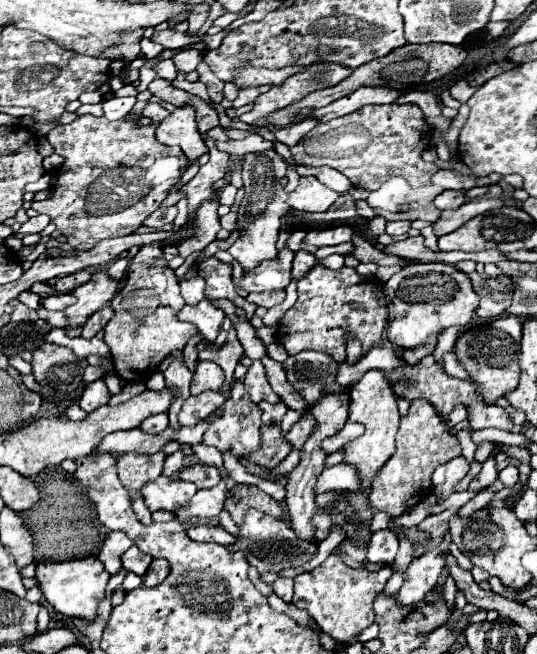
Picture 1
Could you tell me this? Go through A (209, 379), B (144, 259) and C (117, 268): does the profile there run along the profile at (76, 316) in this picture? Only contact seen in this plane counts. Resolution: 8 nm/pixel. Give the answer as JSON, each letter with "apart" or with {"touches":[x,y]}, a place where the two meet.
{"A":"apart","B":{"touches":[115,293]},"C":{"touches":[110,276]}}

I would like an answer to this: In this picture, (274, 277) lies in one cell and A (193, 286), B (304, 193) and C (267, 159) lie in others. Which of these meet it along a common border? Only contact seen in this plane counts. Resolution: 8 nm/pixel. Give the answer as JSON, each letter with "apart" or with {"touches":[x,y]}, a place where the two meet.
{"A":"apart","B":"apart","C":{"touches":[261,263]}}

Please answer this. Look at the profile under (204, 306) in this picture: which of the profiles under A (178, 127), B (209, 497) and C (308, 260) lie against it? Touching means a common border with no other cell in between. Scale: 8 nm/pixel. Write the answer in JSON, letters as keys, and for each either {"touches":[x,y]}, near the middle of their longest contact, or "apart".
{"A":"apart","B":"apart","C":"apart"}

